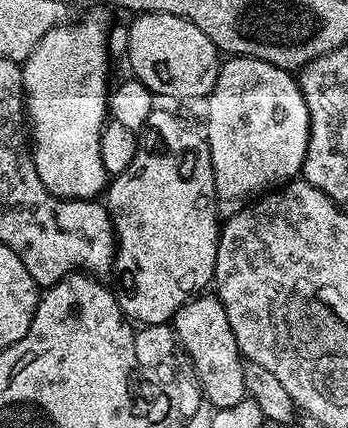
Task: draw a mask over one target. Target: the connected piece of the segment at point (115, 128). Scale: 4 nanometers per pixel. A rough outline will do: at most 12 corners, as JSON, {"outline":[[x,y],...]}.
{"outline":[[96,17],[48,30],[21,65],[40,182],[103,195],[139,151],[108,123]]}

